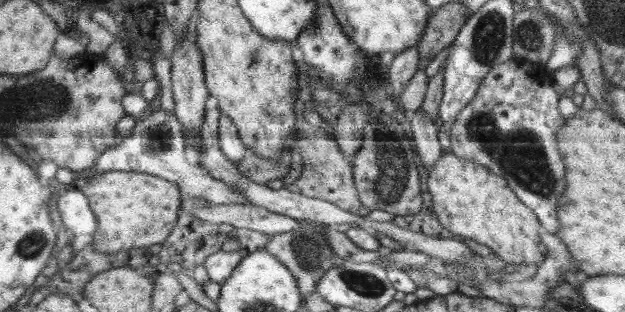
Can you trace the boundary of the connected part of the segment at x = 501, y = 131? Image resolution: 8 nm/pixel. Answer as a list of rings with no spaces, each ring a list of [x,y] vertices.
[[[514,57],[506,63],[490,69],[481,84],[477,87],[475,96],[468,105],[458,112],[456,121],[450,129],[451,152],[456,157],[462,157],[468,161],[475,161],[490,169],[492,173],[504,177],[507,184],[518,195],[520,201],[539,215],[544,229],[548,233],[556,233],[560,227],[556,207],[558,197],[564,193],[564,163],[559,152],[557,131],[562,129],[564,119],[558,113],[558,99],[560,95],[552,91],[550,83],[552,77],[544,71],[542,63],[520,63],[520,59]]]

